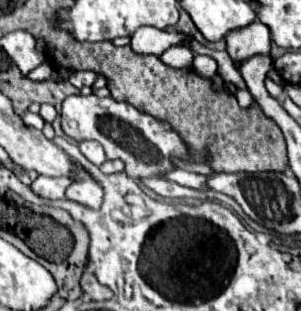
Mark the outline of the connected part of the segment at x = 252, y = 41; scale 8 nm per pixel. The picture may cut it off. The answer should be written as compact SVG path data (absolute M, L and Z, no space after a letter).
M253 21L247 27L227 33L227 51L233 61L243 61L243 57L253 57L255 53L269 53L271 31L261 21Z

